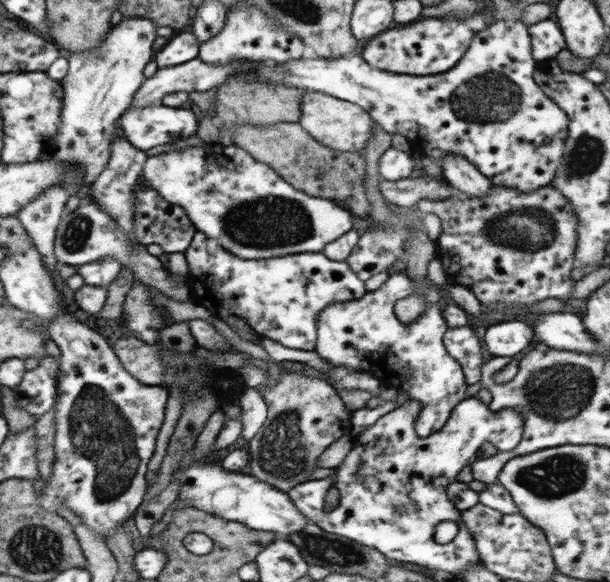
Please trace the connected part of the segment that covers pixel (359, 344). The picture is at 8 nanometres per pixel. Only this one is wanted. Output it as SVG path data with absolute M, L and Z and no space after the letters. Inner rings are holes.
M395 273L374 291L368 291L361 299L338 301L323 308L317 316L317 343L315 351L331 365L370 373L382 385L397 388L399 392L407 392L409 400L417 400L423 404L422 412L417 416L415 429L418 436L425 437L438 432L448 420L455 404L466 398L468 384L460 363L449 355L443 343L444 333L449 327L443 317L443 307L440 307L440 289L432 286L419 288L406 275ZM412 293L422 293L426 297L425 311L412 324L402 324L395 315L395 304Z

